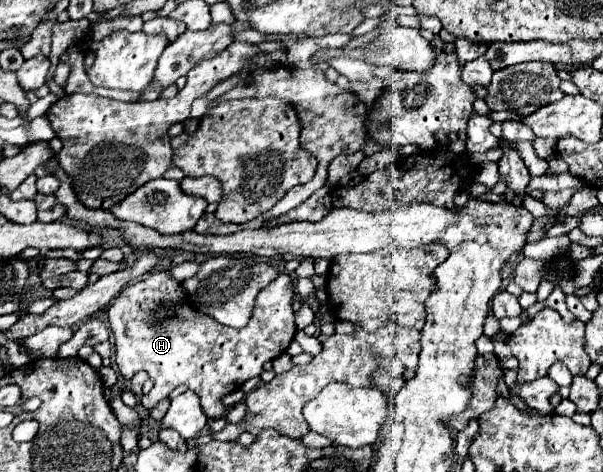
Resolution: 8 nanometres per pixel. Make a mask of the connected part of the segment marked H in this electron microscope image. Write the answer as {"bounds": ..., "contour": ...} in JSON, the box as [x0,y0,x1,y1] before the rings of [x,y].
{"bounds":[107,270,297,418],"contour":[[[169,270],[151,272],[145,280],[125,286],[107,310],[109,328],[115,336],[119,374],[125,380],[139,370],[151,376],[155,388],[141,398],[147,410],[155,408],[169,392],[185,384],[201,398],[201,408],[207,418],[221,418],[227,414],[223,398],[241,388],[245,380],[259,376],[267,360],[275,360],[289,348],[297,330],[295,312],[291,308],[293,296],[291,278],[279,274],[273,284],[259,292],[249,324],[241,330],[225,328],[189,304],[187,292]]]}

